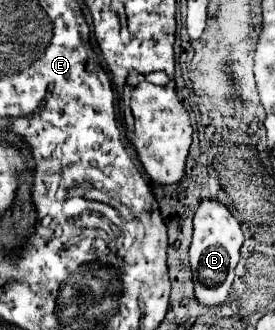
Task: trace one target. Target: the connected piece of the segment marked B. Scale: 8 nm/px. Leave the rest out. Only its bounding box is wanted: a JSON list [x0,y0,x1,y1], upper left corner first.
[189,199,243,309]

